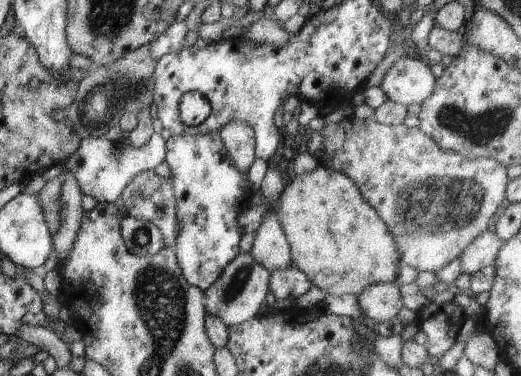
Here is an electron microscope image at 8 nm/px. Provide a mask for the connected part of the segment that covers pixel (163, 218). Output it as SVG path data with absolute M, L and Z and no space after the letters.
M146 170L136 174L123 189L119 195L118 204L125 208L126 215L133 218L150 222L154 224L163 233L165 237L165 245L172 246L177 238L177 199L173 190L173 185L170 179L158 176L154 170Z

